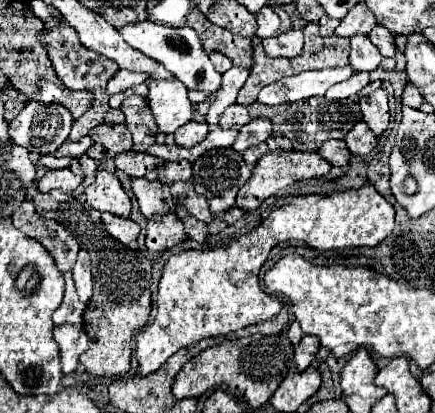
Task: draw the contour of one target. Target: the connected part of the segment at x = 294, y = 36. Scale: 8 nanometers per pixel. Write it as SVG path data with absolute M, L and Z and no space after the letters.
M292 28L288 32L270 36L266 40L262 40L264 44L264 52L272 58L294 58L298 56L298 52L302 52L302 30Z

